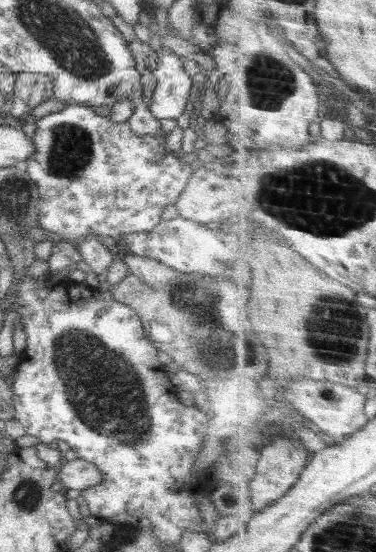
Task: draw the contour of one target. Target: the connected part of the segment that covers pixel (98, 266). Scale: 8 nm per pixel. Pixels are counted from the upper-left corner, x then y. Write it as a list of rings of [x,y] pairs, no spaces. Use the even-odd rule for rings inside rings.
[[[89,235],[77,243],[77,251],[84,261],[96,273],[98,280],[106,280],[106,272],[116,259],[115,252],[110,252],[102,241],[98,241],[97,236]]]

